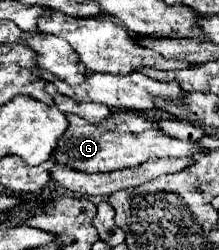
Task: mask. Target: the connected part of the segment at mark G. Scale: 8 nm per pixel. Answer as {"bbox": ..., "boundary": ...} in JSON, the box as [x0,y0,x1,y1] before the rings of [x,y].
{"bbox":[52,110,202,172],"boundary":[[[112,110],[110,118],[106,118],[100,124],[90,124],[76,114],[66,114],[66,118],[68,118],[68,130],[58,140],[52,158],[62,166],[72,166],[74,170],[80,172],[112,172],[112,170],[138,166],[152,158],[178,158],[178,156],[192,156],[196,152],[202,152],[190,140],[176,140],[164,136],[158,130],[158,126],[150,122],[154,118],[148,118],[144,114]]]}

